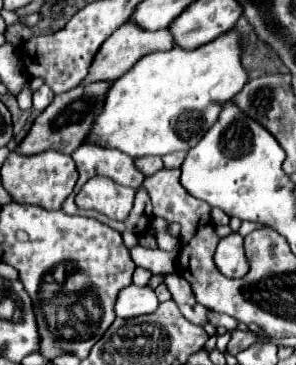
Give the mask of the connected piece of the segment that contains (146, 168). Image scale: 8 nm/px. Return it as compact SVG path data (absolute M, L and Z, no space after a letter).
M135 158L133 162L135 162L135 166L137 166L145 176L151 176L151 174L155 174L157 170L163 168L161 158Z

